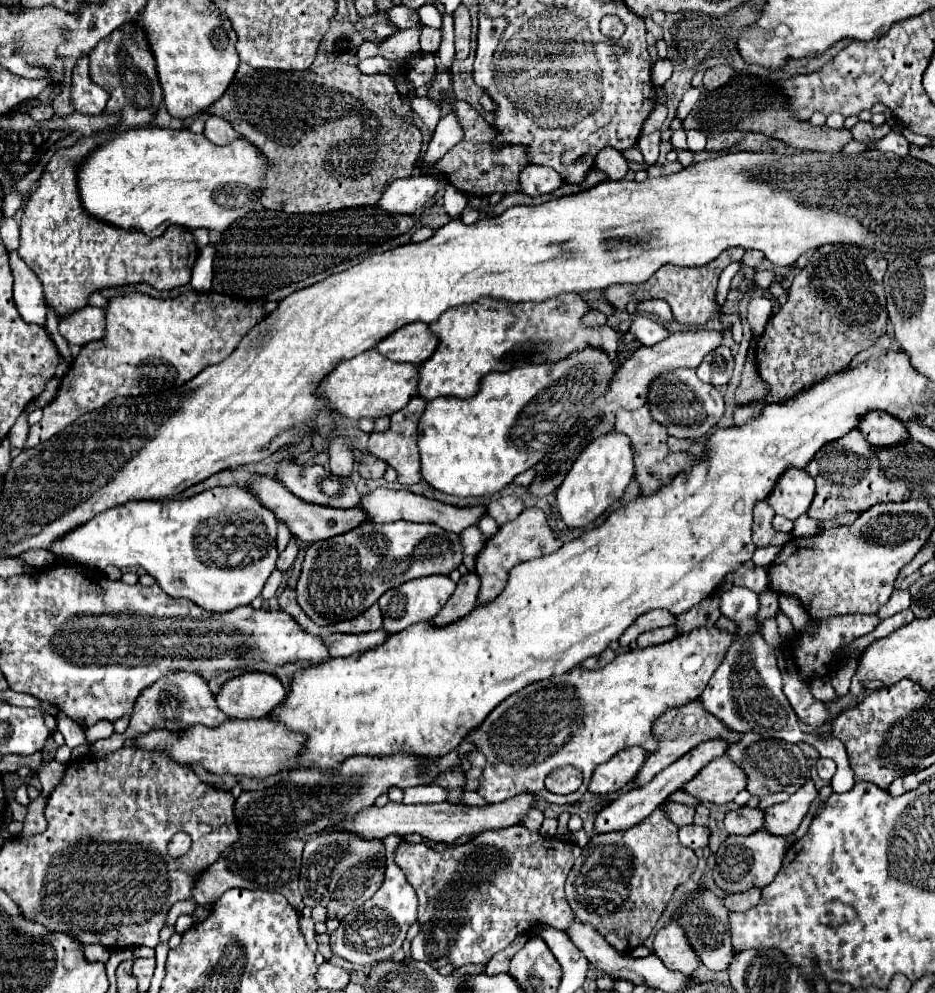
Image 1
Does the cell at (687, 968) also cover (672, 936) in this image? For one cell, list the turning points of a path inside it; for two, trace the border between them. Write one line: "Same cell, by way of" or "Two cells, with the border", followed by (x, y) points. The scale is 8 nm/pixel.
Same cell, by way of (679, 957), (681, 947)

